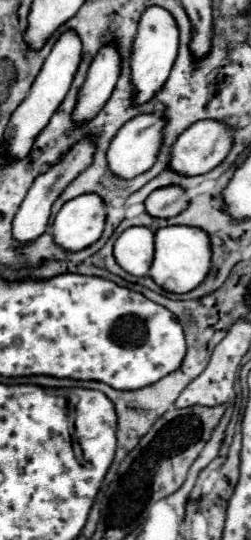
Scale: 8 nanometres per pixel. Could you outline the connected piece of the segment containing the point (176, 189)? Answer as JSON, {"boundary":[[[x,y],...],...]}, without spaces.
{"boundary":[[[168,185],[150,193],[144,205],[152,217],[168,219],[168,217],[176,217],[178,213],[182,213],[190,205],[190,201],[186,197],[186,191],[180,185]]]}

